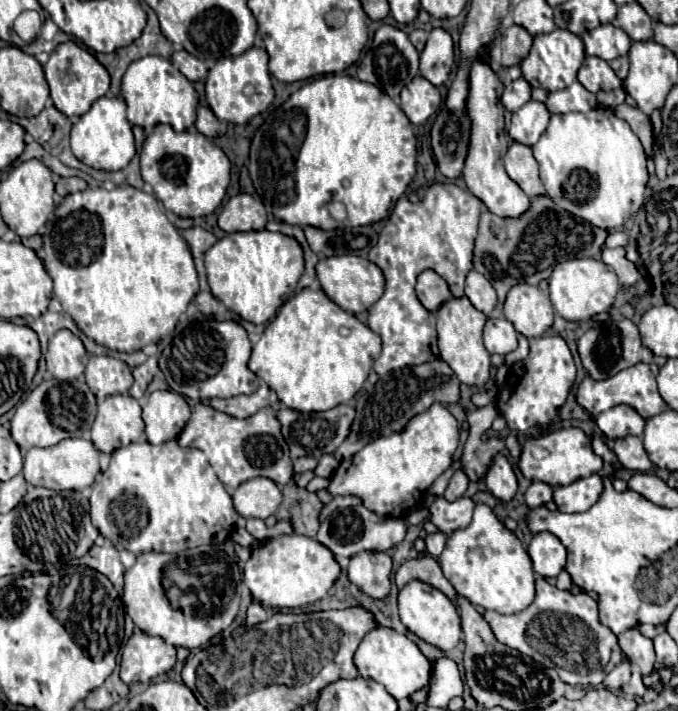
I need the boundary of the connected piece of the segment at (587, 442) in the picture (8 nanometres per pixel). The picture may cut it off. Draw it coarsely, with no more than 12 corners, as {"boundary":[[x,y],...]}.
{"boundary":[[581,429],[529,439],[517,465],[551,487],[599,473]]}

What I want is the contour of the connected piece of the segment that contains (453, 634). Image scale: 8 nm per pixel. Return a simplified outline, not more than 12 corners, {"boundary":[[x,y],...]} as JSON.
{"boundary":[[413,579],[399,589],[403,625],[451,651],[461,639],[457,607]]}

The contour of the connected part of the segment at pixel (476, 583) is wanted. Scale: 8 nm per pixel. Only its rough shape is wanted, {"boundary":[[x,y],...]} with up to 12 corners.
{"boundary":[[485,503],[439,563],[455,591],[511,615],[535,599],[529,553]]}

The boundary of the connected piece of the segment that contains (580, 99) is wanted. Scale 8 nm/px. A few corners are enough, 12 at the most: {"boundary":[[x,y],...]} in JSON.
{"boundary":[[579,81],[549,93],[551,113],[585,113],[597,99]]}

